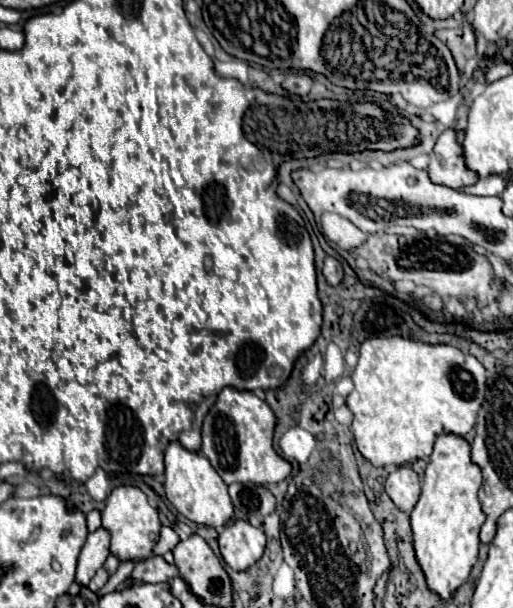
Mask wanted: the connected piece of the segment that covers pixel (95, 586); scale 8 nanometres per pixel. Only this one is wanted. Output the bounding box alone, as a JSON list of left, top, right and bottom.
[89,568,109,592]

